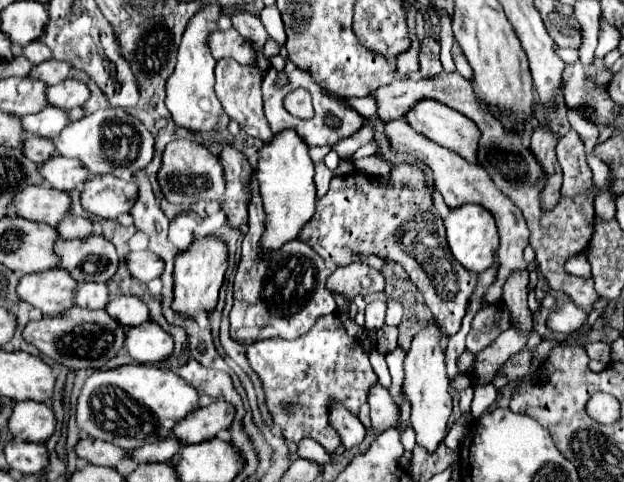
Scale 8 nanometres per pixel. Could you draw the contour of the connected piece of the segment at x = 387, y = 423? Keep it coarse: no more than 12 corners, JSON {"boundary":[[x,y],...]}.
{"boundary":[[380,383],[368,393],[372,427],[396,425],[398,409]]}

